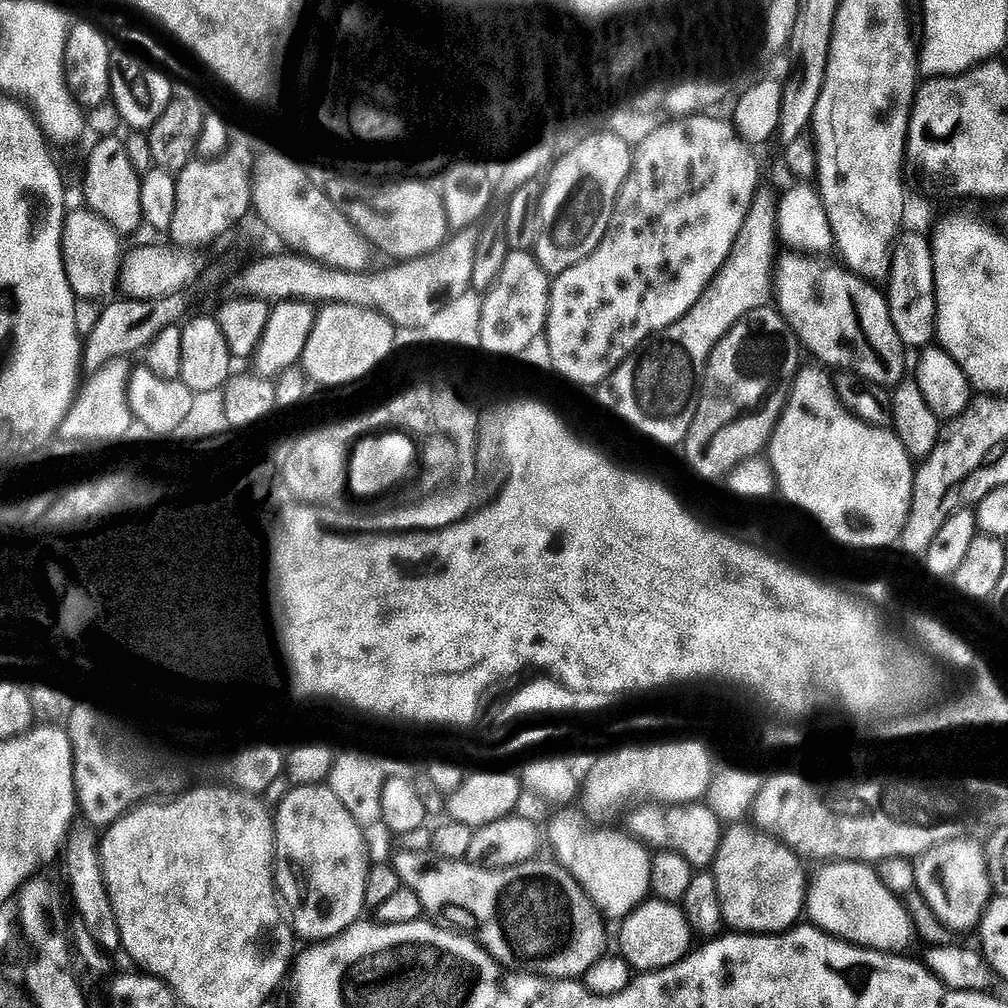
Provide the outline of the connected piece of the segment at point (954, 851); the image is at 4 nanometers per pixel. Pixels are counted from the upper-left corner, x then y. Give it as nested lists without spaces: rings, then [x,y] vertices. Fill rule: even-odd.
[[[948,840],[945,844],[936,842],[929,850],[924,851],[915,861],[916,884],[922,884],[922,891],[926,892],[925,902],[934,906],[932,916],[940,919],[948,928],[956,932],[968,932],[979,925],[980,919],[988,908],[988,902],[994,893],[988,873],[988,857],[983,843],[976,840]],[[932,876],[946,876],[946,890],[948,902],[942,902],[942,892],[936,886],[928,886]]]

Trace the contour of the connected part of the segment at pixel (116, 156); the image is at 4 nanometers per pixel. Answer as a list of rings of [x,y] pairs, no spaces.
[[[108,136],[96,144],[88,158],[88,174],[84,178],[87,207],[96,212],[111,228],[121,234],[136,232],[145,223],[142,206],[142,176],[132,165],[132,156],[116,136]]]

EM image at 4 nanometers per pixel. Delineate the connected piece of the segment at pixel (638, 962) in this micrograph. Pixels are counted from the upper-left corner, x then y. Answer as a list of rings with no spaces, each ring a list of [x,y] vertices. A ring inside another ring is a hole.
[[[649,898],[635,908],[629,916],[624,917],[622,921],[624,927],[624,937],[620,940],[619,951],[626,954],[626,959],[637,973],[657,972],[660,968],[669,968],[674,966],[679,960],[683,960],[689,952],[693,951],[694,933],[692,927],[688,925],[688,920],[684,917],[684,909],[679,903],[666,900],[657,900]]]

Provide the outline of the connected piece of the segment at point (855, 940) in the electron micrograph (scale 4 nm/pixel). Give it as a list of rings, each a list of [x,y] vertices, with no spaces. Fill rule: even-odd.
[[[833,861],[821,865],[806,890],[805,911],[815,927],[848,943],[873,951],[900,954],[914,940],[914,922],[899,897],[882,885],[879,871],[869,863]]]

